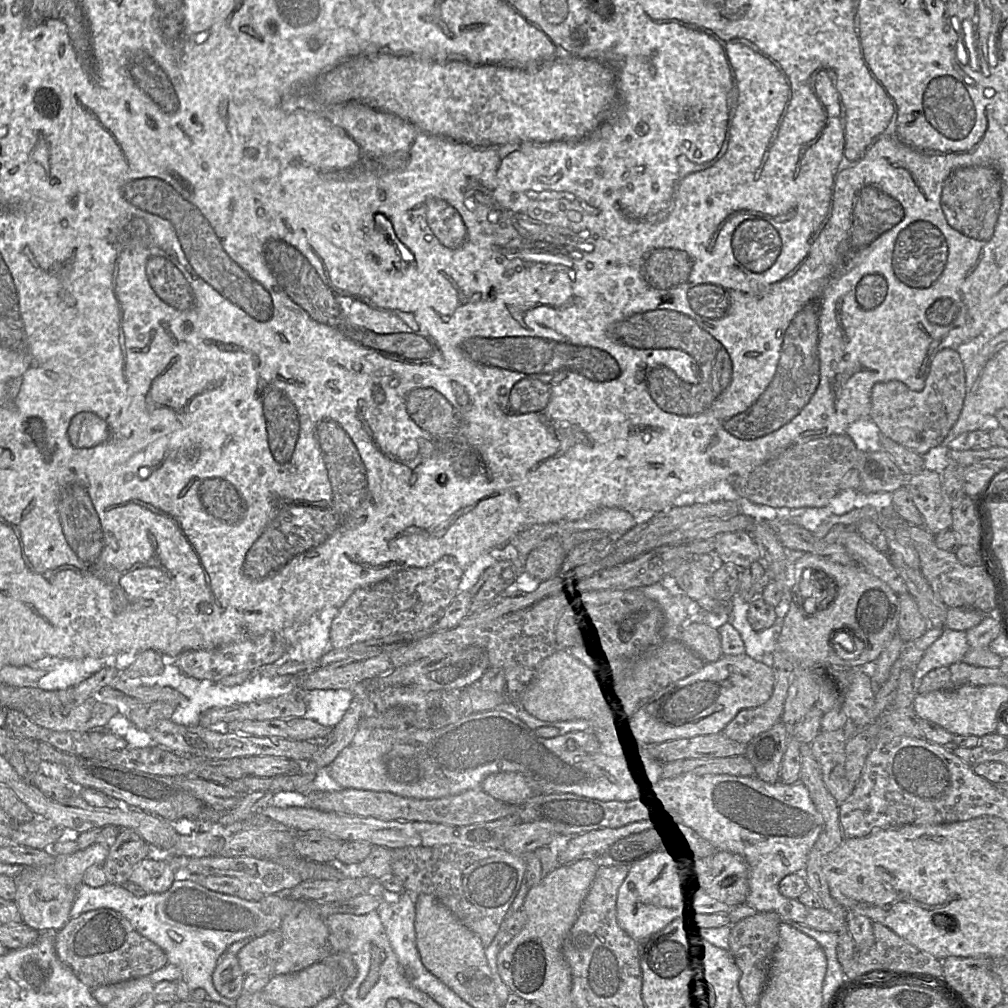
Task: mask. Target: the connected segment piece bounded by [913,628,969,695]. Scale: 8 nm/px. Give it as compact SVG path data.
M945 628L942 635L924 652L916 666L913 680L915 695L922 684L923 677L936 668L962 662L969 649L965 631Z

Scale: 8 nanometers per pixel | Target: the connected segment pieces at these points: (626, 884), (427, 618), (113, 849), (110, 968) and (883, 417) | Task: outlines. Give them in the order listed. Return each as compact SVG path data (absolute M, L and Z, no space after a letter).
M653 853L629 867L616 902L617 921L621 929L639 943L673 919L680 918L687 910L686 892L698 885L708 870L706 859Z
M442 558L430 566L404 569L378 583L355 590L332 620L329 632L332 649L345 649L355 643L381 639L392 634L414 633L432 627L458 592L462 574L463 569L453 560Z
M120 829L107 847L108 854L102 867L108 884L124 885L134 867L152 854L150 845L130 829Z
M107 908L69 919L55 933L55 950L60 961L91 989L149 976L168 963L166 954L158 945L140 935L120 913Z
M945 348L933 357L925 386L921 391L910 390L905 384L897 380L876 383L871 390L869 417L884 436L919 455L924 455L931 448L942 444L957 421L963 407L965 390L965 372L961 358L956 349Z

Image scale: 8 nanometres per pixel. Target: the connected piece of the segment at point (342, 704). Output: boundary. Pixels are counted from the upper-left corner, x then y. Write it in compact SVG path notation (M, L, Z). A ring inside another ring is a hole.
M309 690L304 719L332 729L342 719L352 699L350 690Z

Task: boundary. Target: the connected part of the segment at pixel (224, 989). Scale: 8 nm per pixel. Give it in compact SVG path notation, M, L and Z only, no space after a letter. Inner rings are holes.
M225 954L213 971L212 982L221 996L235 1000L243 992L245 976L237 956Z

